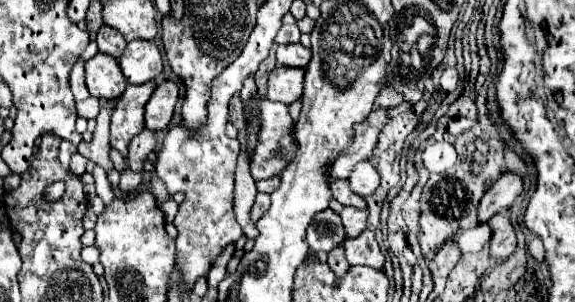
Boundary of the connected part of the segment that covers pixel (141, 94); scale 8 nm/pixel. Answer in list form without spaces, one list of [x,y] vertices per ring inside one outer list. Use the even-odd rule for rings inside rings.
[[[156,83],[146,85],[128,85],[124,95],[118,99],[118,105],[112,113],[110,123],[110,145],[120,153],[126,153],[132,137],[136,137],[144,125],[144,105],[154,93]]]

